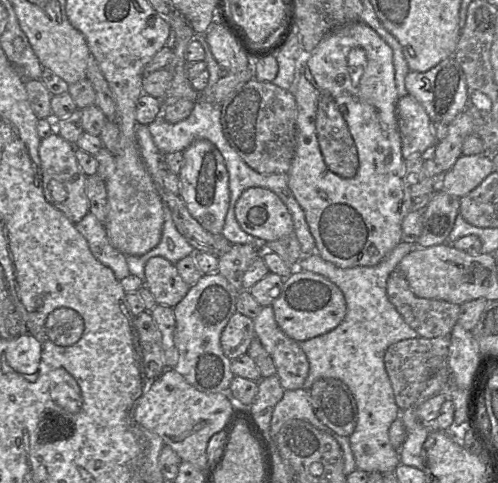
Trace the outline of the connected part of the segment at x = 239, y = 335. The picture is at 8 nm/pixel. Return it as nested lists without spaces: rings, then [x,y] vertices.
[[[238,312],[234,313],[221,333],[223,353],[230,360],[247,354],[255,337],[253,320]]]

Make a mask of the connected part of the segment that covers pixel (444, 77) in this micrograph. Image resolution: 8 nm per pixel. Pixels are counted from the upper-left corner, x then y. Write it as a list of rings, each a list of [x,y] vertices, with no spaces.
[[[447,58],[426,72],[410,71],[405,77],[408,95],[419,102],[433,123],[449,125],[467,107],[465,75],[453,58]]]

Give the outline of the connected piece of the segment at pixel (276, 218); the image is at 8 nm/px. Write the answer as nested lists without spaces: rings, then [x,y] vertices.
[[[265,188],[245,190],[236,203],[235,217],[241,229],[261,243],[294,233],[287,207],[275,193]]]

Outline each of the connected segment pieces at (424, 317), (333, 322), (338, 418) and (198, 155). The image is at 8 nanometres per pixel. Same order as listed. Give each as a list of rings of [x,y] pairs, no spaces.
[[[397,268],[388,276],[387,296],[405,323],[419,337],[449,336],[457,323],[460,305],[417,297]]]
[[[295,269],[286,279],[278,298],[273,302],[275,320],[290,338],[301,343],[332,331],[344,319],[346,302],[342,291],[326,277]]]
[[[322,378],[312,384],[309,393],[316,417],[335,434],[350,437],[358,412],[349,388],[338,379]]]
[[[209,140],[194,141],[184,152],[184,165],[178,175],[180,197],[189,213],[199,224],[212,234],[221,234],[229,208],[229,174],[224,158]]]

